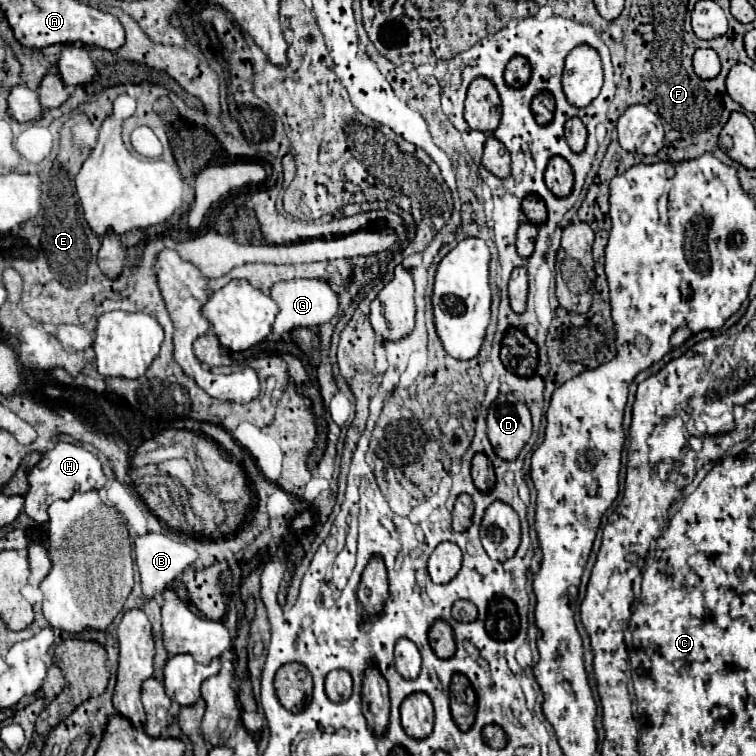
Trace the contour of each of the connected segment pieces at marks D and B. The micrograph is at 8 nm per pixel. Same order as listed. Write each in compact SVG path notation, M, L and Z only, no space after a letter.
M512 392L500 394L488 408L486 426L494 452L504 460L514 460L532 434L530 410Z
M156 532L138 536L134 540L134 548L136 548L136 564L142 580L142 592L146 598L154 598L156 594L162 594L166 588L170 588L172 582L184 572L184 568L188 568L198 558L198 552L192 550L188 544Z

